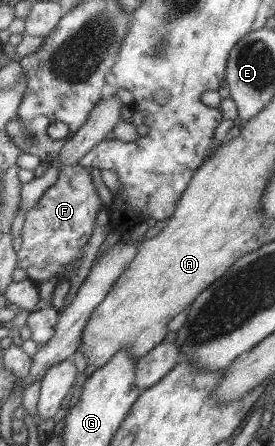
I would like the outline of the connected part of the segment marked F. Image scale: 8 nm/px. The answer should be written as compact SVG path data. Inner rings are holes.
M76 162L57 165L57 178L54 184L49 186L40 200L28 210L27 214L24 214L20 233L21 244L17 251L17 267L22 268L26 272L27 278L36 284L45 284L54 275L57 281L69 280L68 271L80 259L80 249L88 241L88 237L94 229L96 213L104 208L107 207L98 199L91 176L83 166Z

